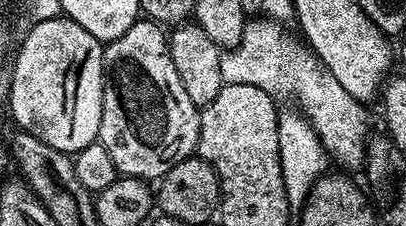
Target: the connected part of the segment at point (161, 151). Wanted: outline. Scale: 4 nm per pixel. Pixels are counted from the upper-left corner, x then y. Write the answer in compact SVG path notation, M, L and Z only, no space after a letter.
M147 17L139 18L138 22L134 23L128 29L128 33L124 33L120 37L113 39L111 43L105 44L102 53L102 116L100 117L98 139L104 145L104 149L108 149L109 155L112 157L112 165L116 165L119 176L122 177L143 181L157 181L168 173L168 169L172 169L172 165L191 158L195 154L198 146L200 109L188 97L188 93L184 89L184 84L180 82L180 73L176 73L176 65L172 65L167 32L165 30L162 32L161 30L163 28L153 19Z

